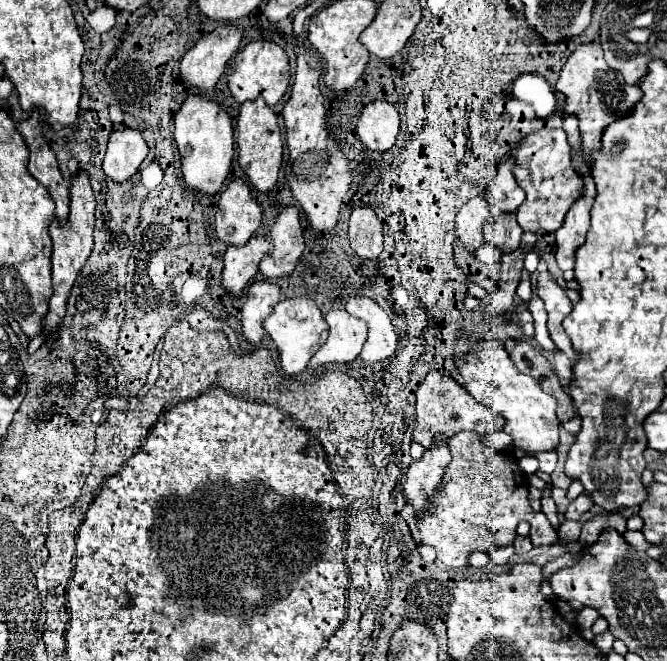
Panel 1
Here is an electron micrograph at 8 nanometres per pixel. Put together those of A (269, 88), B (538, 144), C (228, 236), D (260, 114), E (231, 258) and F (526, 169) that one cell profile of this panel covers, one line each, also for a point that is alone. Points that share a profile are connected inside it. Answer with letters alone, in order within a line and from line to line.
A
B F
C
D
E

